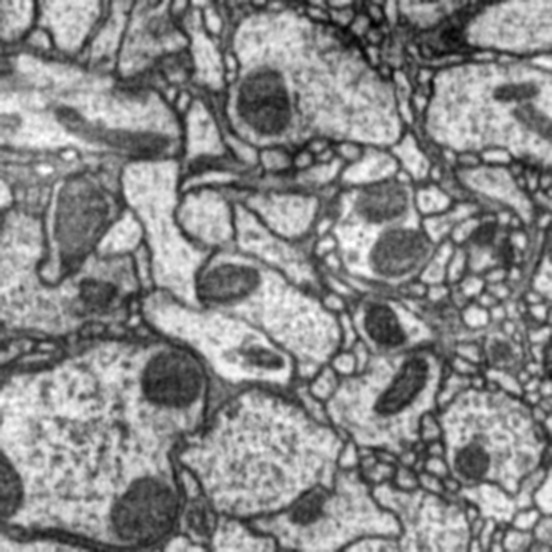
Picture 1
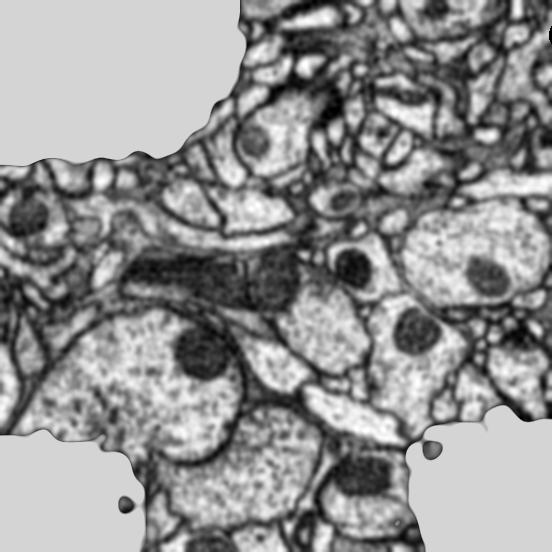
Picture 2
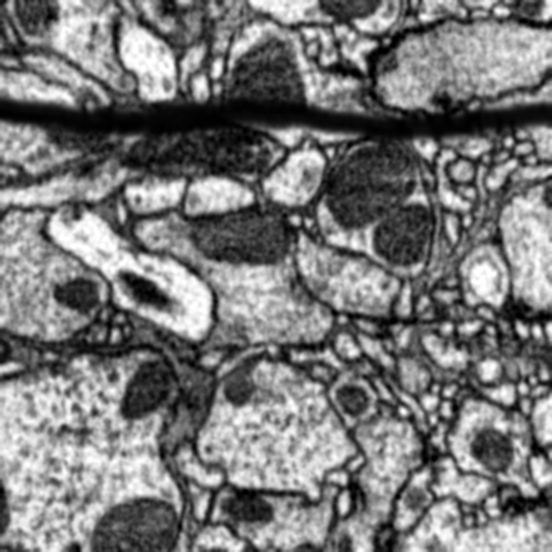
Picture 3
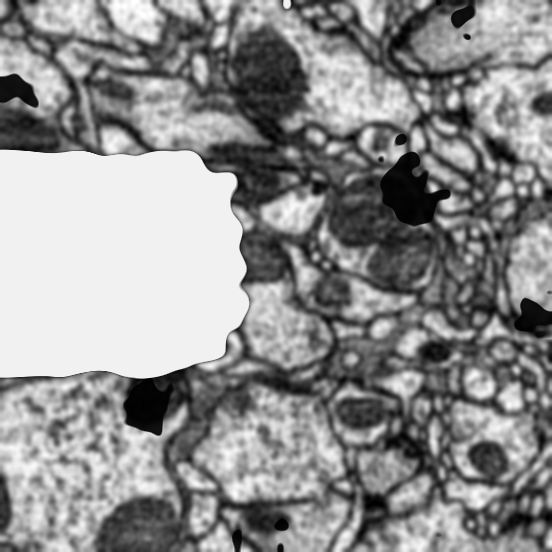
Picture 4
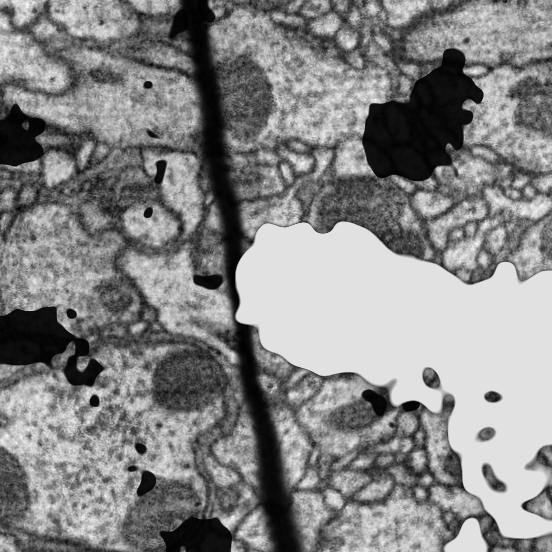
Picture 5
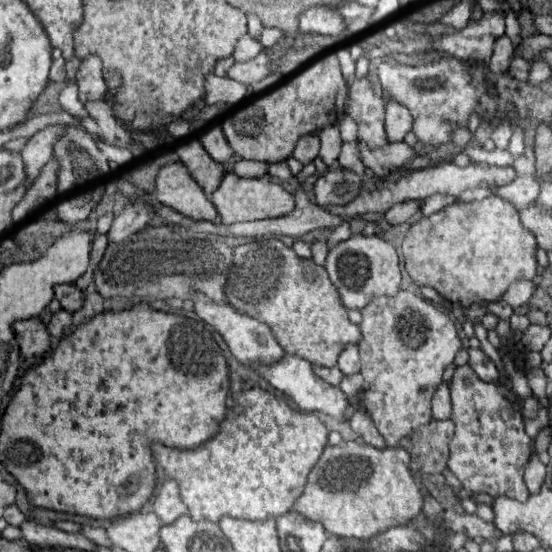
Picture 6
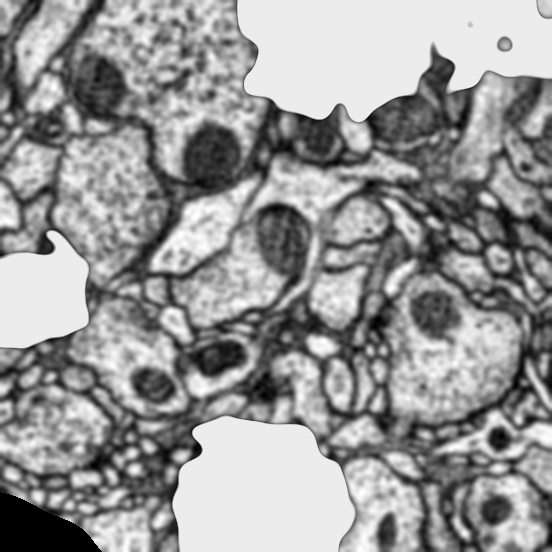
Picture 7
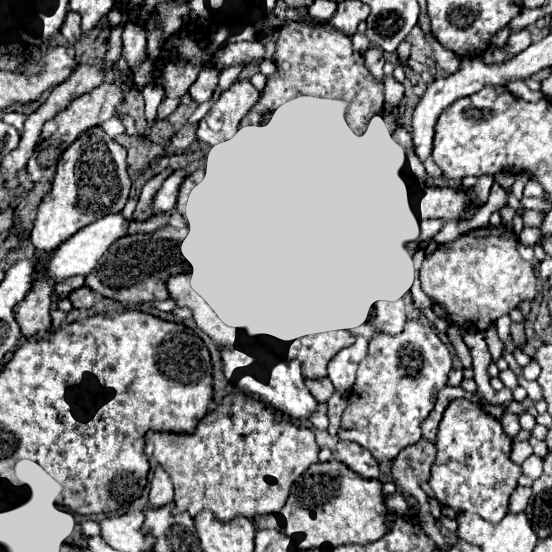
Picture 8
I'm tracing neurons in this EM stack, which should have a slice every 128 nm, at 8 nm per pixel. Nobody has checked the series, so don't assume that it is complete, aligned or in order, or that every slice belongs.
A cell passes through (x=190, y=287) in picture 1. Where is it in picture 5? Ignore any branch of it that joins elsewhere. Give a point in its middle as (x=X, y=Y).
(x=178, y=172)

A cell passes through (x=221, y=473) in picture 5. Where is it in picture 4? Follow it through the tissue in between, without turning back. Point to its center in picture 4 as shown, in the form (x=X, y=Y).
(x=197, y=481)

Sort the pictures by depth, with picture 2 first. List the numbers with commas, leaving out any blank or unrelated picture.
2, 6, 8, 7, 1, 5, 4, 3

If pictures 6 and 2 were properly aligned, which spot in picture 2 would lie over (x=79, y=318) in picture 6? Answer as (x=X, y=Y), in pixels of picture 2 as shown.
(x=85, y=328)

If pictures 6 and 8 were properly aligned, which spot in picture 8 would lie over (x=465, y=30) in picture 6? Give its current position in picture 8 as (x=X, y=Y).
(x=499, y=70)

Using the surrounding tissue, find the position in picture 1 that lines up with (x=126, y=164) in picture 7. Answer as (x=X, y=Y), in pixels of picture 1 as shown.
(x=215, y=453)

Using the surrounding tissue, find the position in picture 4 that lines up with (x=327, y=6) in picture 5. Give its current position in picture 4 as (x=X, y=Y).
(x=352, y=0)

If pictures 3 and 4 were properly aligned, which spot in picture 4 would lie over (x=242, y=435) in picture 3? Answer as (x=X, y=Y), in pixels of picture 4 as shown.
(x=242, y=446)

